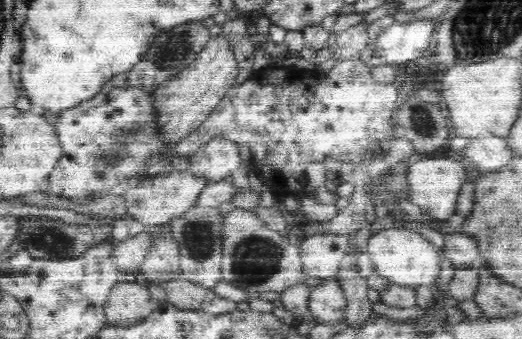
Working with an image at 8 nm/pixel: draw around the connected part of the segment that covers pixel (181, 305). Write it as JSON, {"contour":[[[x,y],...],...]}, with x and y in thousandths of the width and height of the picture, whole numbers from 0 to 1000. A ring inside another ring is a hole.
{"contour":[[[347,817],[326,820],[310,844],[318,858],[318,888],[347,914],[385,912],[397,867],[393,847]]]}

